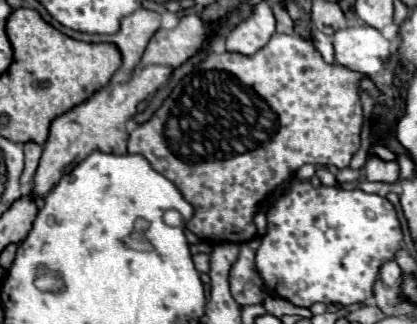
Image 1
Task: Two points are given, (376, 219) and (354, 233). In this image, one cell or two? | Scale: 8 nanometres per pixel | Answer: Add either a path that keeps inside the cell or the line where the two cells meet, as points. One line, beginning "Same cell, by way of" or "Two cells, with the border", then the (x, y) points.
Same cell, by way of (369, 230)

